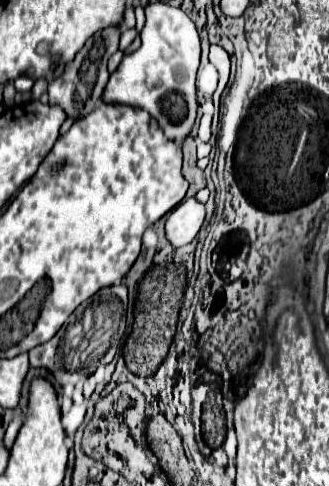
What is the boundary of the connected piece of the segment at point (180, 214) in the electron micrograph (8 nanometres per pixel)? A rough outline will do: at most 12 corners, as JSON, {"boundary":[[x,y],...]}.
{"boundary":[[196,198],[182,200],[166,220],[174,246],[192,242],[206,218]]}

